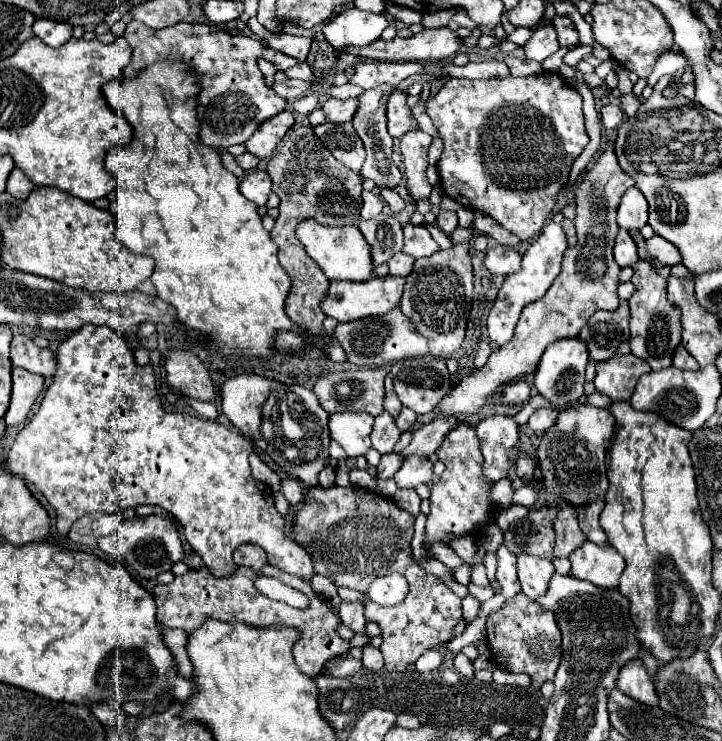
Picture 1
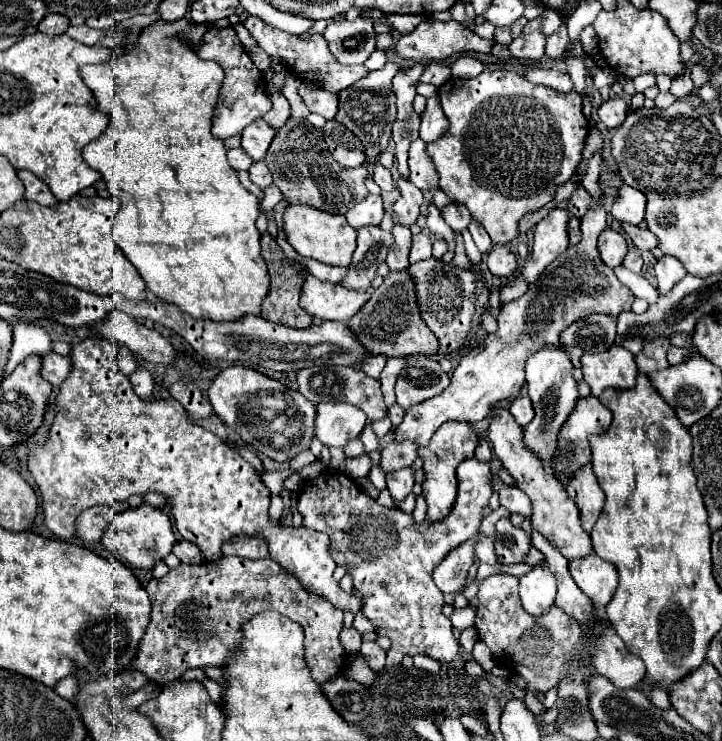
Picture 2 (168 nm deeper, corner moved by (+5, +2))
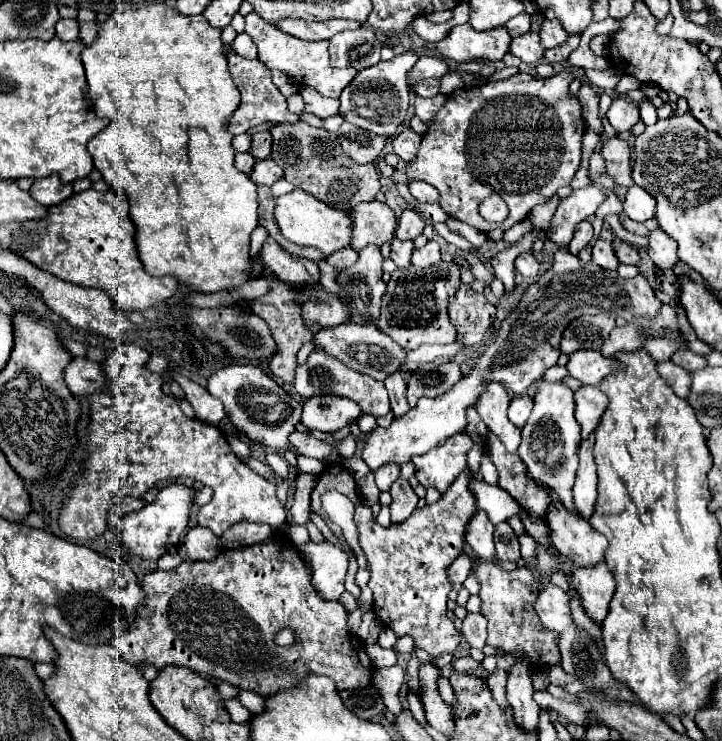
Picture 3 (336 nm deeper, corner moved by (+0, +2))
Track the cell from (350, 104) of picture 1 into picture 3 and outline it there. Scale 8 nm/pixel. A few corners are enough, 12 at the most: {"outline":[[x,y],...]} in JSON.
{"outline":[[315,89],[299,93],[307,113],[321,119],[339,113],[339,101],[327,99]]}

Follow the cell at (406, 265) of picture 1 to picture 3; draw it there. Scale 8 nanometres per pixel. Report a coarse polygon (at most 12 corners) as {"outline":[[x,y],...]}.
{"outline":[[413,241],[391,243],[391,259],[397,267],[411,265]]}

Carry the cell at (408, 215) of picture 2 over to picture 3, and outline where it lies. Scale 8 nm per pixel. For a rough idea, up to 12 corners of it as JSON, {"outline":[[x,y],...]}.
{"outline":[[405,209],[395,237],[415,241],[425,229],[417,211]]}

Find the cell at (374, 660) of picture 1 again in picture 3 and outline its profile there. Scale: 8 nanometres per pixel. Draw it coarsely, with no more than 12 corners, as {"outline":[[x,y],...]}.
{"outline":[[377,643],[367,645],[367,655],[375,667],[391,667],[397,663],[393,649]]}

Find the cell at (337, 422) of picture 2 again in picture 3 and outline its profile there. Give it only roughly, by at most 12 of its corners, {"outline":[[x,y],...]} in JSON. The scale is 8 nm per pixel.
{"outline":[[309,397],[301,423],[325,433],[349,427],[361,415],[355,401]]}

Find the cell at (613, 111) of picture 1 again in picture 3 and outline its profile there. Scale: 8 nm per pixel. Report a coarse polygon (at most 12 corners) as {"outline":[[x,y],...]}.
{"outline":[[615,97],[607,121],[617,133],[639,123],[639,105]]}

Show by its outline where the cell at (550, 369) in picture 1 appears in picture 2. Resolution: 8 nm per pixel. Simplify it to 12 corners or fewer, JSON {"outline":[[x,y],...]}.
{"outline":[[546,345],[526,361],[536,417],[524,443],[546,463],[578,401],[568,351]]}

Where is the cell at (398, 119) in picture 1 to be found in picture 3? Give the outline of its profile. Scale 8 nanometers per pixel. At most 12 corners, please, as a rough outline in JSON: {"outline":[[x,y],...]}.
{"outline":[[423,55],[411,79],[443,77],[449,71],[445,59]]}

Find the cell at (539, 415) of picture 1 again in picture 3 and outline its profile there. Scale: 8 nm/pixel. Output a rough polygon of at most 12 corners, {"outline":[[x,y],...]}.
{"outline":[[517,395],[509,405],[509,421],[523,427],[531,415],[533,399]]}

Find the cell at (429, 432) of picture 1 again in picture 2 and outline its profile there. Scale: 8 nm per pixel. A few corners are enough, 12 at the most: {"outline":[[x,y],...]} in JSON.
{"outline":[[380,441],[380,467],[390,473],[418,457],[412,441]]}

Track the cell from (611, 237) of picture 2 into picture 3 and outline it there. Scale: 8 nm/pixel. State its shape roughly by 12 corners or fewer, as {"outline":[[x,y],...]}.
{"outline":[[597,239],[591,261],[601,269],[617,269],[611,241]]}

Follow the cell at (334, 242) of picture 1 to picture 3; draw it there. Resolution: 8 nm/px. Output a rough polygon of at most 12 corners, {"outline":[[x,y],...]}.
{"outline":[[313,195],[275,199],[281,235],[331,255],[349,247],[353,227]]}

